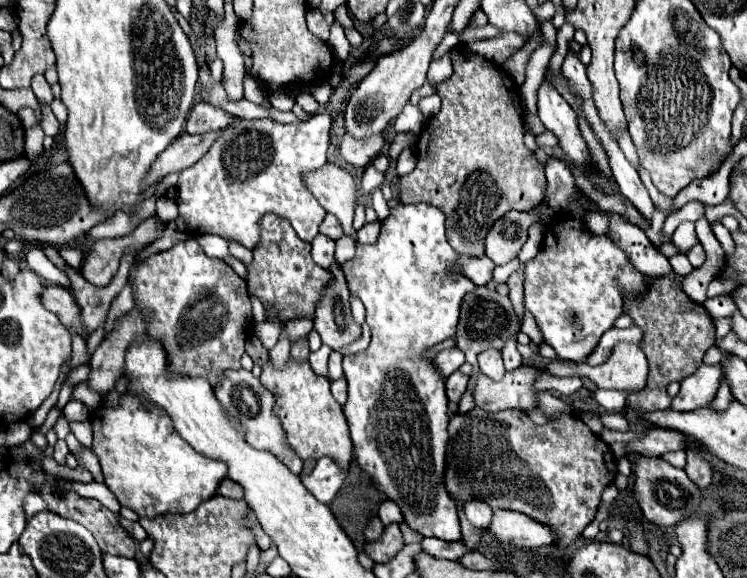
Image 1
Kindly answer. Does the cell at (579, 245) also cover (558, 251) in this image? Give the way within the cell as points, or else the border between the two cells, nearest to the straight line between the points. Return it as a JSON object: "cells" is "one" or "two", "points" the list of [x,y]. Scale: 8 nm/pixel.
{"cells":"one","points":[[577,245]]}

